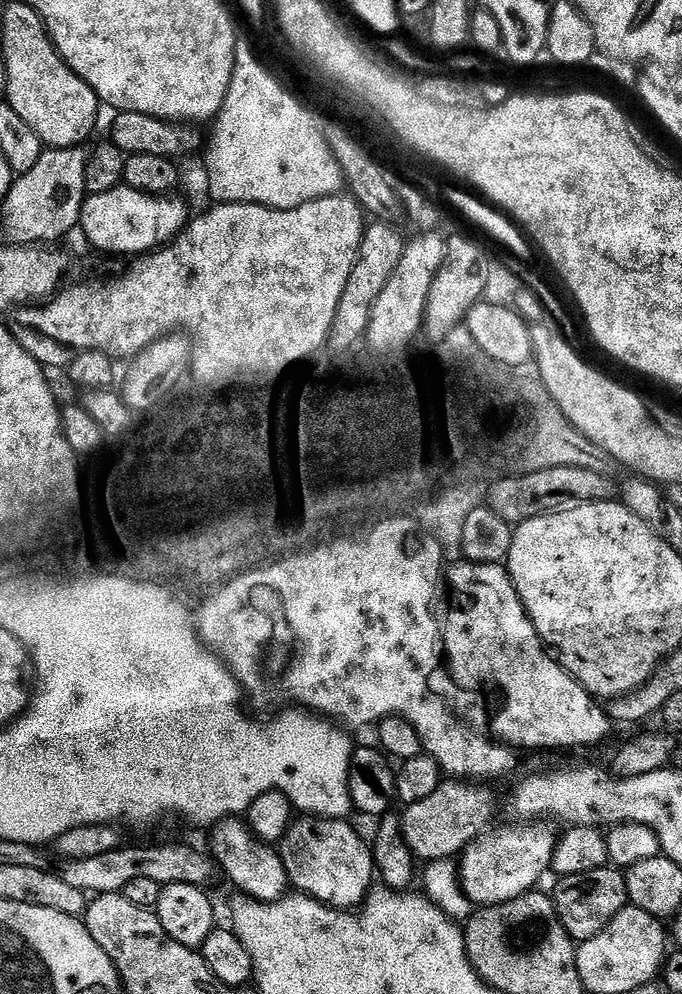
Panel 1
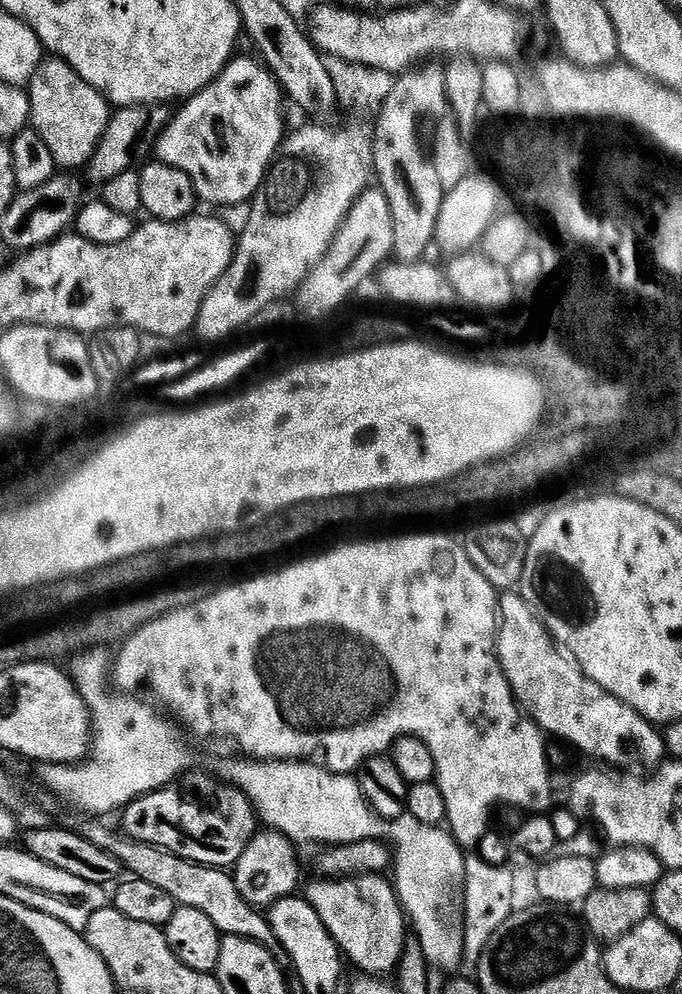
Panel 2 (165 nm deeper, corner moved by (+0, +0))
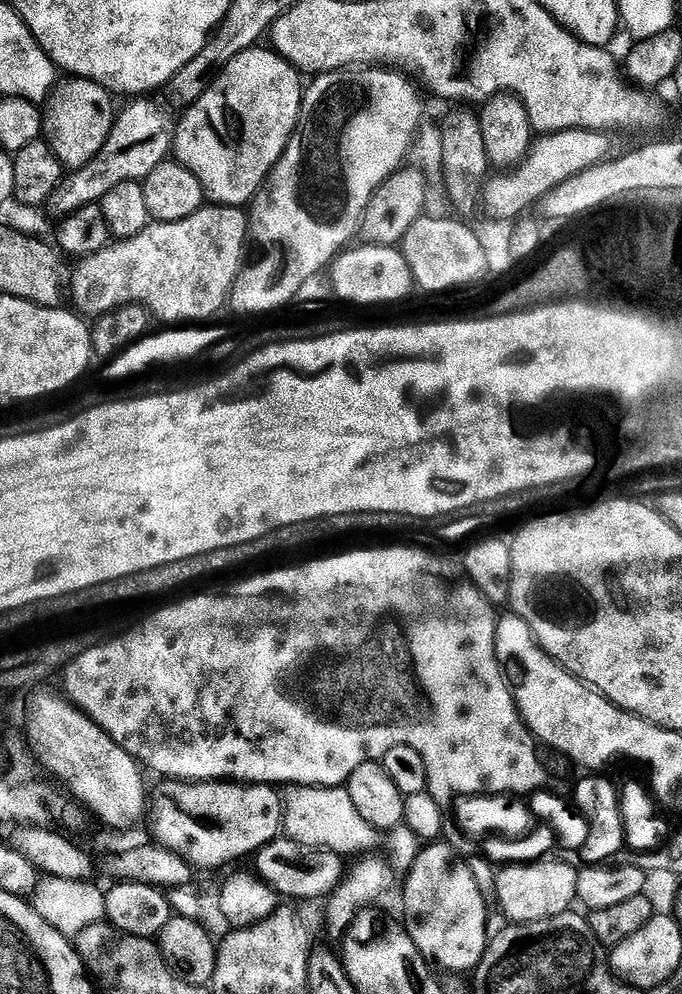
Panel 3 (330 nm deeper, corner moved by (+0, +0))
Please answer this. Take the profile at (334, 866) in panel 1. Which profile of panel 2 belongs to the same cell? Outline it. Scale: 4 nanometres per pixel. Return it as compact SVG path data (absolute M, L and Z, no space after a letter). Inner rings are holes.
M364 874L359 879L316 878L316 881L308 888L306 899L309 904L314 906L318 918L322 918L336 947L349 961L352 959L364 971L361 973L384 974L380 972L390 972L392 974L397 971L406 937L406 917L400 906L400 900L396 897L396 890L391 879L380 874Z

